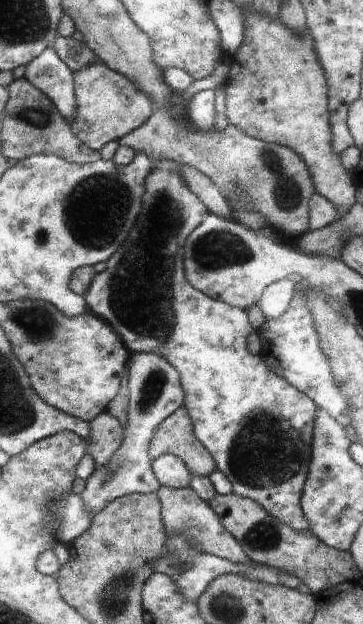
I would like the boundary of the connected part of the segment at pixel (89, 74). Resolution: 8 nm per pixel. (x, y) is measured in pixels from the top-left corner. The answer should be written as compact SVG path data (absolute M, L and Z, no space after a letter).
M100 61L74 72L74 90L76 112L70 120L71 128L86 146L95 151L142 126L153 111L153 102L148 94Z

